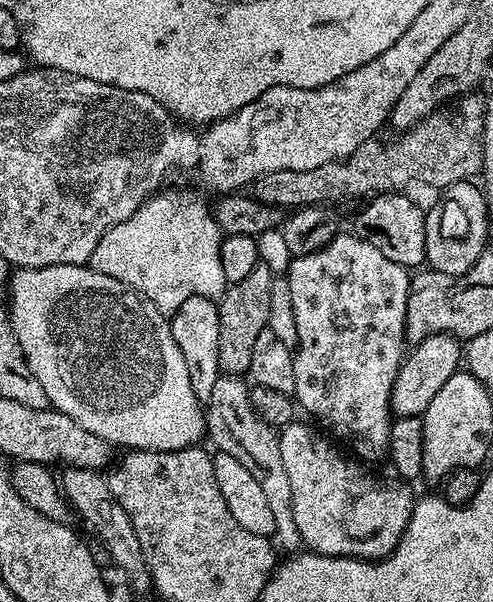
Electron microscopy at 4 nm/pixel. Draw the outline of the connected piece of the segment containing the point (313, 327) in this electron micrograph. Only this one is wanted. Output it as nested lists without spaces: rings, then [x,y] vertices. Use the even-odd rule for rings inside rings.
[[[337,234],[328,244],[317,249],[316,252],[306,253],[304,256],[297,256],[291,261],[287,271],[286,279],[290,286],[290,302],[294,304],[294,326],[296,327],[296,347],[292,354],[294,362],[294,400],[300,404],[321,424],[321,429],[329,428],[340,440],[345,440],[361,461],[376,460],[379,456],[385,455],[388,446],[388,435],[392,429],[393,417],[390,415],[390,405],[392,403],[392,387],[396,372],[400,369],[401,357],[394,356],[396,342],[403,335],[404,314],[407,306],[407,296],[409,290],[410,272],[398,262],[390,262],[386,254],[379,252],[370,242],[361,240],[355,234],[343,236]]]

